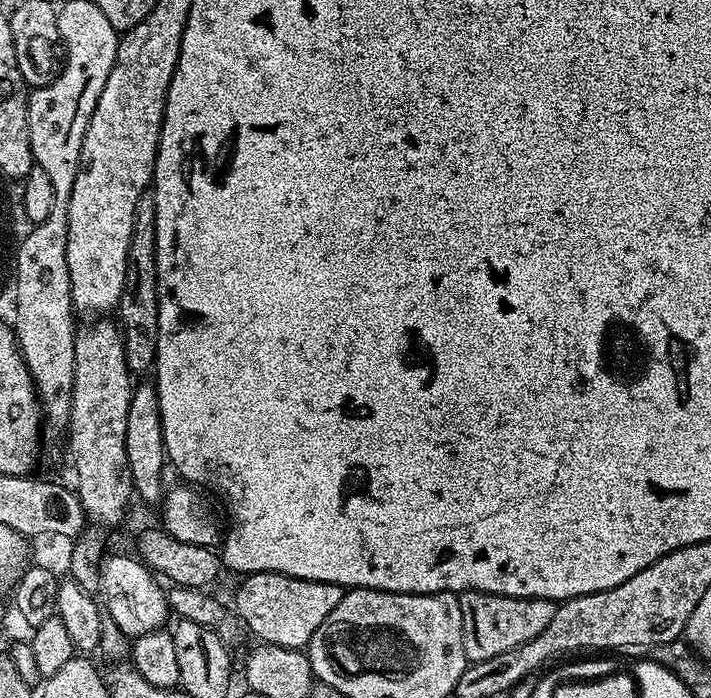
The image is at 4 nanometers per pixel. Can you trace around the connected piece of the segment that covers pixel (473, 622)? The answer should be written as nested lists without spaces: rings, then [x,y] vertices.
[[[489,592],[463,593],[460,605],[462,646],[466,646],[466,658],[473,664],[486,662],[486,658],[506,654],[506,650],[514,650],[514,646],[522,646],[522,642],[538,638],[538,634],[550,626],[550,618],[554,618],[558,607],[557,601],[546,598],[514,598]]]

